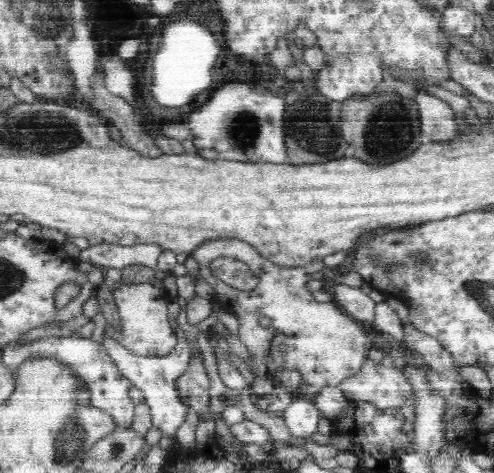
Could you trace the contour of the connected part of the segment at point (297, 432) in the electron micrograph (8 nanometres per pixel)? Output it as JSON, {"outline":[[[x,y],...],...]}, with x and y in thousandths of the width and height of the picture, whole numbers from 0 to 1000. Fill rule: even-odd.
{"outline":[[[599,839],[587,858],[573,869],[573,884],[595,926],[628,930],[636,913],[644,913],[646,863],[626,841]]]}

